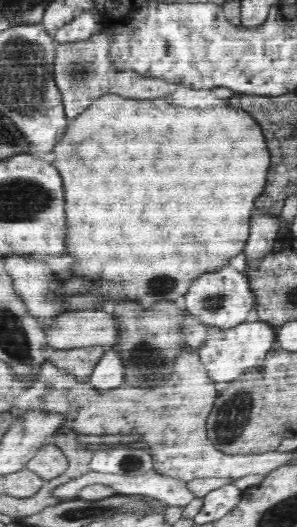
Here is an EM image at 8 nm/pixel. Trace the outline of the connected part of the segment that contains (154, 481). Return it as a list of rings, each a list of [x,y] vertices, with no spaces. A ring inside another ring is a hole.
[[[150,469],[146,471],[146,474],[138,474],[136,472],[127,473],[126,475],[113,475],[100,473],[99,471],[90,470],[84,476],[78,478],[77,480],[70,481],[69,484],[62,485],[60,488],[56,489],[53,493],[53,497],[57,498],[58,502],[68,501],[70,499],[75,499],[78,493],[88,485],[91,484],[101,484],[106,485],[114,490],[115,494],[122,495],[149,495],[149,497],[155,497],[160,501],[165,501],[167,504],[176,505],[176,507],[186,507],[190,501],[193,500],[193,494],[188,490],[186,482],[178,480],[176,478],[166,478],[158,474],[155,469]]]

